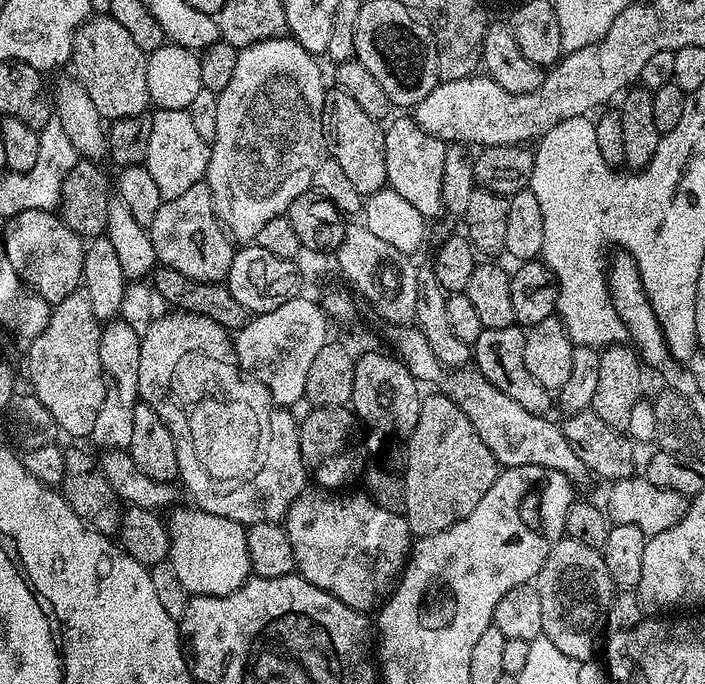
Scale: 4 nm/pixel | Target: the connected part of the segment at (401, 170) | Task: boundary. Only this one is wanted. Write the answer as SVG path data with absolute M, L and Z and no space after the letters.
M415 119L394 120L384 128L387 187L402 194L402 198L406 198L406 202L410 202L410 206L414 206L414 210L418 210L424 217L441 215L442 158L445 141L426 134L426 130L416 125Z

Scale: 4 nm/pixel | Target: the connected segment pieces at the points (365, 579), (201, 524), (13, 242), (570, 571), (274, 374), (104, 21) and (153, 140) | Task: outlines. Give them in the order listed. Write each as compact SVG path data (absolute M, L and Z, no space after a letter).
M305 490L300 497L290 506L287 516L282 521L282 526L286 530L286 534L290 538L290 547L294 550L294 558L296 559L296 572L306 578L306 582L310 582L314 586L318 586L322 590L326 590L330 594L334 594L334 598L338 598L342 602L346 602L346 606L350 606L356 612L363 612L365 614L371 613L371 608L375 609L377 606L383 605L384 601L392 595L402 573L404 565L408 563L410 549L414 543L412 531L408 528L408 521L404 519L403 515L398 512L391 512L390 510L382 510L382 506L378 506L366 494L359 494L360 496L344 496L348 494L337 494L332 490Z
M173 507L167 513L170 538L167 563L174 566L178 582L182 582L182 586L192 596L234 594L234 590L238 590L252 575L250 550L246 550L245 525L218 514L210 514L202 507L191 507Z
M22 210L22 214L7 217L4 228L2 246L6 250L6 258L10 258L10 266L19 274L20 279L28 287L33 288L50 306L62 302L66 294L77 291L84 278L84 249L85 241L66 222L60 219L55 211Z
M561 538L536 575L534 587L542 602L542 634L569 658L581 662L593 659L606 636L608 611L614 595L603 555L590 546L582 546L582 542Z
M307 295L295 296L290 302L282 302L278 310L270 310L253 315L248 325L235 333L236 363L241 372L255 383L266 386L273 401L280 406L301 403L306 390L306 374L314 363L318 350L329 343L330 321L324 309L315 299L307 300Z
M96 14L77 30L70 64L71 67L76 67L75 79L80 81L86 94L90 94L90 102L94 102L94 110L98 110L98 114L105 121L111 122L131 116L142 116L149 111L150 101L146 90L147 61L146 53L138 50L137 44L130 39L130 33L119 22L114 22L114 18L110 15Z
M159 109L152 116L150 142L146 142L146 158L143 165L150 170L150 178L158 185L161 201L178 198L190 186L201 183L208 175L208 163L212 149L193 125L187 110Z

